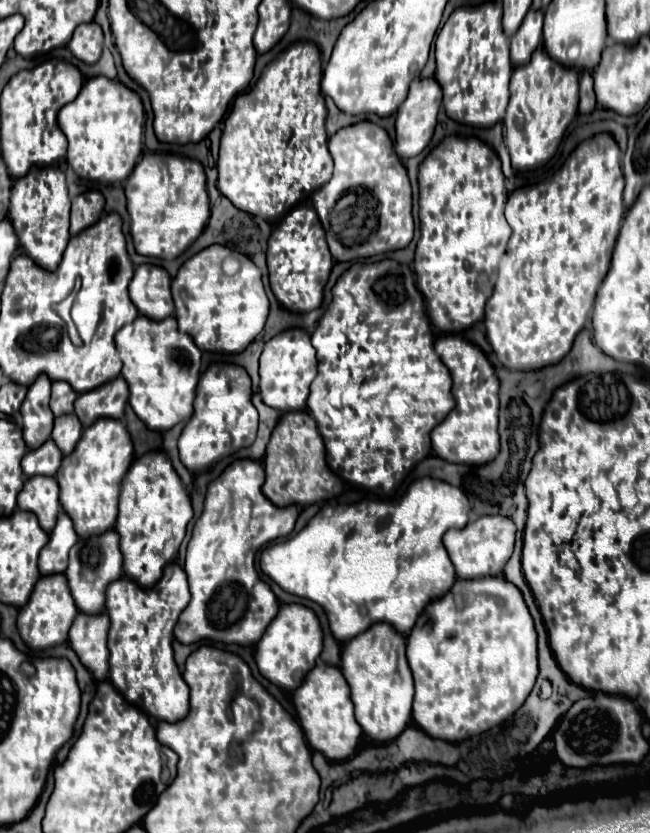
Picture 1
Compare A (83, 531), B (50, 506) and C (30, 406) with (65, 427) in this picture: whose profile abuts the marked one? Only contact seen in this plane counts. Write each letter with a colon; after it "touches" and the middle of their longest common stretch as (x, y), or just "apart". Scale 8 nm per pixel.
A: touches (76, 444)
B: apart
C: touches (52, 427)

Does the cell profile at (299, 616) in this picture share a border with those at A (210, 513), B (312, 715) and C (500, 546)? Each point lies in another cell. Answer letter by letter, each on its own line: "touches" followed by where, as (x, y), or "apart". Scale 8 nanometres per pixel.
A: touches (268, 625)
B: touches (305, 676)
C: apart

